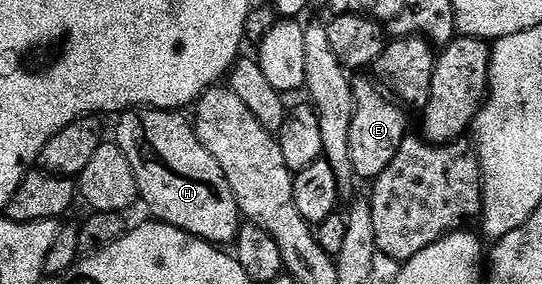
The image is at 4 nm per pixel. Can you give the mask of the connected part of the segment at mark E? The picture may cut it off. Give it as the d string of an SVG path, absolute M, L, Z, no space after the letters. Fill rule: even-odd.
M367 76L356 77L353 82L355 116L351 125L349 154L353 160L356 175L360 179L374 180L381 176L381 172L385 172L385 168L389 168L389 164L393 164L393 158L397 156L401 144L409 137L408 111L394 98L384 93L370 77L369 79L363 77Z

